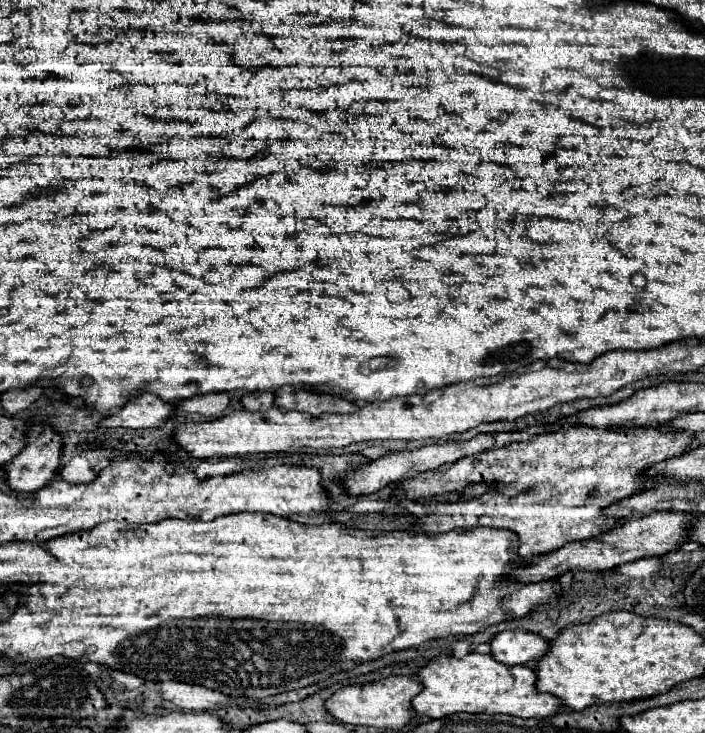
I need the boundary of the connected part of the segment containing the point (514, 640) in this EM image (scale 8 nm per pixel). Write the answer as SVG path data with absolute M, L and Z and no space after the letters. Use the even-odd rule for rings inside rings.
M502 631L490 641L492 657L506 665L520 665L540 659L548 651L548 641L528 631Z

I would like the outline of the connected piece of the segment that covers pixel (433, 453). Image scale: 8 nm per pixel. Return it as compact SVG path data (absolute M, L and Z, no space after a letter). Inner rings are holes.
M478 433L476 437L468 439L468 441L460 441L460 439L450 439L450 441L438 441L438 443L428 443L420 449L414 449L414 451L398 451L398 453L390 453L390 455L384 455L380 459L374 459L370 461L370 465L364 465L356 471L350 471L348 477L346 477L346 487L352 495L368 495L368 493L374 493L378 491L380 487L386 487L394 481L400 481L400 479L406 479L406 477L412 477L416 473L422 473L422 471L430 471L430 469L436 469L436 467L442 467L446 463L454 463L466 455L476 455L476 453L482 453L482 451L488 451L494 443L494 435L492 433Z

